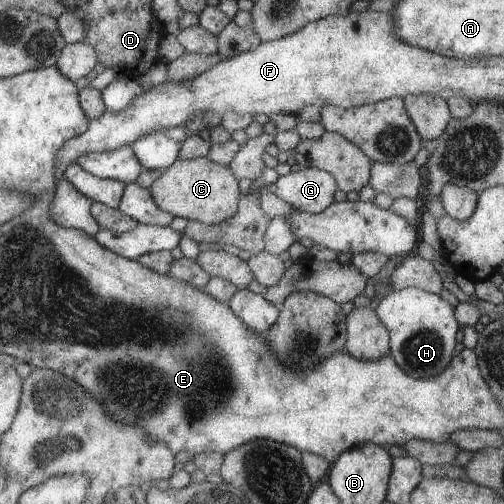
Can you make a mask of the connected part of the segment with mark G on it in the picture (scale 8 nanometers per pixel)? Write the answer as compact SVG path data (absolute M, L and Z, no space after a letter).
M303 167L297 172L281 175L272 185L276 196L297 211L318 213L333 203L336 182L330 172Z

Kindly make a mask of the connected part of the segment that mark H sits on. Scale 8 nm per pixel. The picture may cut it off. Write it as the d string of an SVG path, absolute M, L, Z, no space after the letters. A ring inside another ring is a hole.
M417 287L392 290L378 300L374 311L388 330L388 353L403 372L413 378L427 378L449 364L455 354L455 334L461 327L455 320L454 308L438 294Z

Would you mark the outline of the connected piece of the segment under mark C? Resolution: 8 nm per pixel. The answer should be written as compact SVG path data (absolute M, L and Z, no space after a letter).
M206 156L191 160L177 158L162 170L150 184L149 190L155 204L166 213L214 225L235 214L240 197L237 182L228 165L223 166L210 161Z

